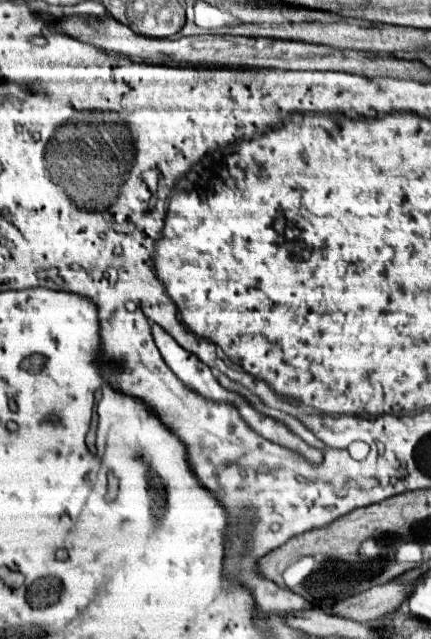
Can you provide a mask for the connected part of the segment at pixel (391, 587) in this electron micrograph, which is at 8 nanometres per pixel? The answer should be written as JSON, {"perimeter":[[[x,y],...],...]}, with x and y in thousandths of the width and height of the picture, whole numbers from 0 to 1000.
{"perimeter":[[[926,912],[875,915],[861,919],[856,925],[838,925],[819,934],[782,941],[768,950],[768,962],[819,969],[833,975],[856,975],[916,956],[949,934],[954,922],[958,915],[926,915]]]}

